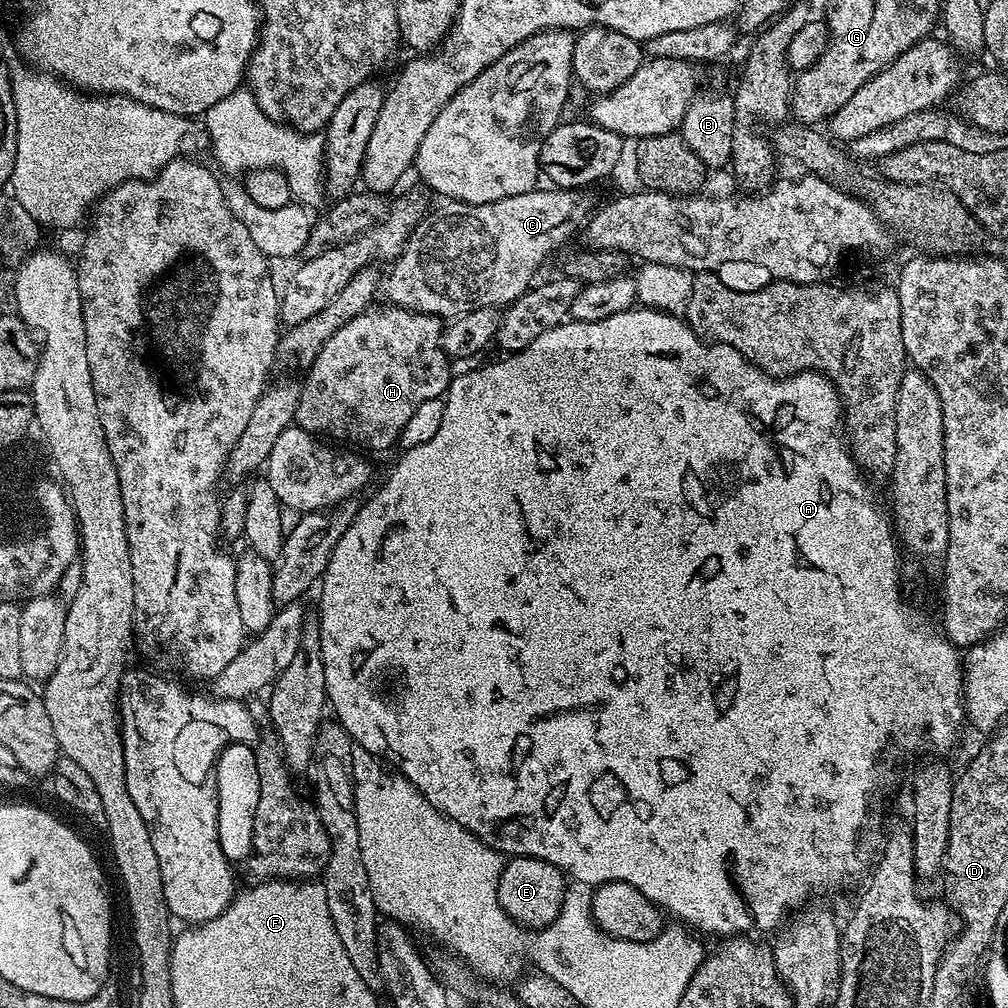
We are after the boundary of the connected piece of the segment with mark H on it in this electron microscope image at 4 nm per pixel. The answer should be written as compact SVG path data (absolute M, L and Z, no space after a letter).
M391 302L383 303L369 306L364 312L350 318L322 346L318 358L314 358L312 365L306 369L305 376L308 377L300 384L294 421L297 427L317 438L327 438L332 442L341 440L341 445L368 454L384 452L390 446L392 448L406 422L413 417L414 410L422 402L443 397L454 375L450 358L444 353L441 317L432 316L429 312L414 312Z

